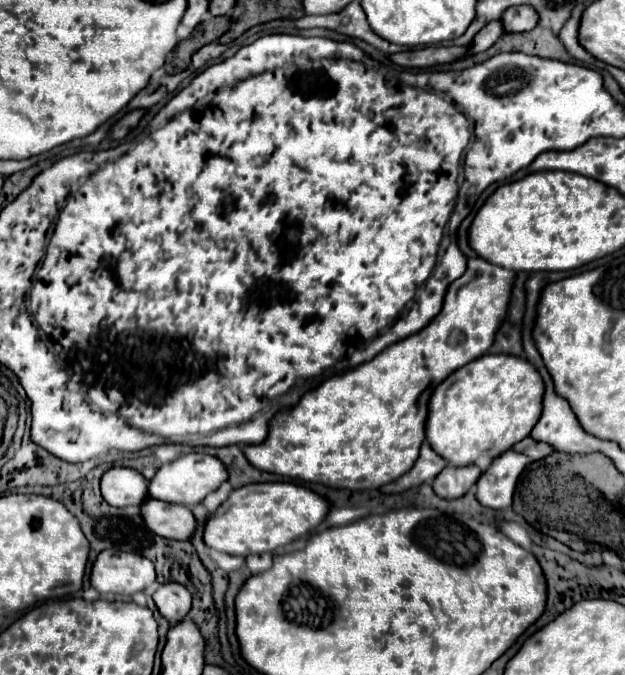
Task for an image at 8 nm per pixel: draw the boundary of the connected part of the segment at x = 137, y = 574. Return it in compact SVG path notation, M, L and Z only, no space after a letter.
M102 550L90 572L90 586L100 594L134 594L152 582L156 582L152 562L122 550Z

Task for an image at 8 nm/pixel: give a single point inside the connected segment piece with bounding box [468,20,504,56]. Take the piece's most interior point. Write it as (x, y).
(491, 32)

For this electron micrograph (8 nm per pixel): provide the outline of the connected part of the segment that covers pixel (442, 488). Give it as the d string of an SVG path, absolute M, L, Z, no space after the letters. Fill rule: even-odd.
M476 464L470 466L446 466L444 472L440 472L440 476L436 476L434 480L434 492L440 498L460 498L464 496L470 486L482 476L482 470Z

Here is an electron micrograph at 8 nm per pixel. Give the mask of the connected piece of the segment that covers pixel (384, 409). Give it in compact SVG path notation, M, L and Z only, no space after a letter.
M482 258L468 260L468 272L450 284L444 306L428 328L392 344L374 360L322 382L294 408L280 412L280 416L272 420L270 434L262 444L242 448L246 458L264 472L318 482L332 488L366 490L380 488L396 480L418 460L420 446L426 440L428 402L436 384L446 380L448 374L456 372L464 364L484 356L484 352L488 352L494 344L496 332L508 312L508 296L512 296L514 280L516 272L508 268L494 266Z

